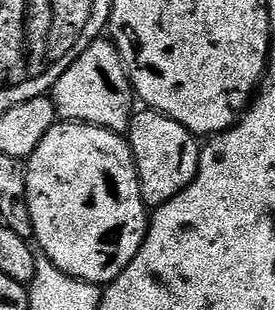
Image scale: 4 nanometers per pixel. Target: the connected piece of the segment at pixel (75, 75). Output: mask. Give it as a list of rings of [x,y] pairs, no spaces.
[[[96,39],[73,64],[66,66],[55,78],[53,100],[56,114],[63,121],[100,125],[103,129],[126,134],[131,128],[131,104],[136,104],[137,98],[132,90],[131,80],[127,77],[127,66],[114,41]]]

